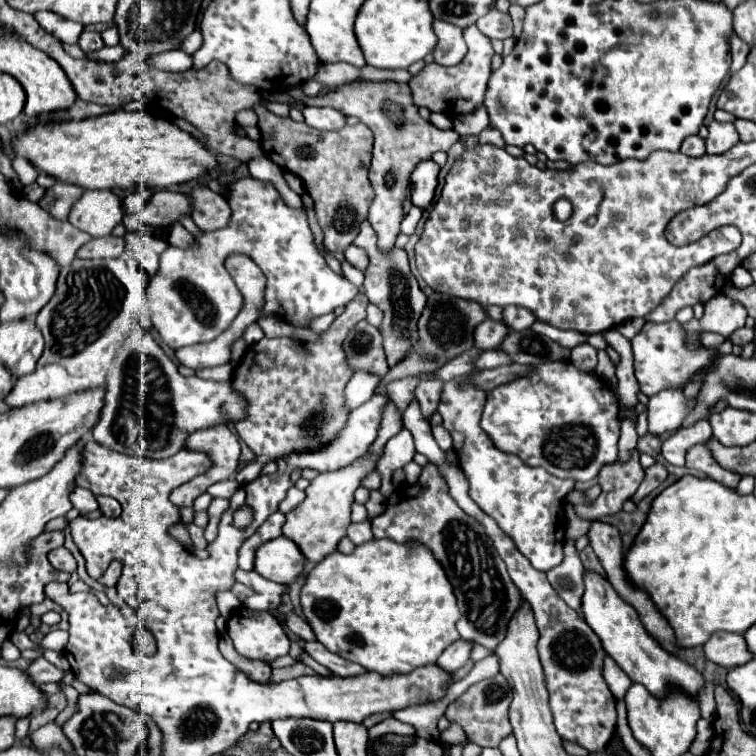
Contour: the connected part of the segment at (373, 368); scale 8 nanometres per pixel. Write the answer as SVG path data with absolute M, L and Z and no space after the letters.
M360 321L344 341L344 353L354 371L370 371L380 377L388 373L386 355L382 349L382 337L368 321Z

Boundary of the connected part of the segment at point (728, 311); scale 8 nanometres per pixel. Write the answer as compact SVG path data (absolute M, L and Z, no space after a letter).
M720 293L716 299L710 299L708 303L704 303L702 319L692 319L690 323L684 325L688 333L688 345L690 347L700 345L698 341L700 331L714 331L714 333L730 335L738 327L744 327L744 319L746 319L744 307L740 307L740 303Z

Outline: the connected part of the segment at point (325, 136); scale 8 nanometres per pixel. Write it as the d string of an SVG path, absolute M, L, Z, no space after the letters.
M262 105L254 107L254 111L258 113L258 127L262 133L262 151L276 165L302 179L306 193L314 201L326 249L342 253L356 239L360 223L368 217L368 207L374 199L374 191L368 181L374 143L372 131L362 123L342 127L340 131L318 131L308 127L304 121L298 123L290 117L278 117Z

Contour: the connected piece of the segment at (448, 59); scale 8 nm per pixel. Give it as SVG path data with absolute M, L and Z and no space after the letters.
M434 21L434 33L438 37L438 43L432 51L434 61L438 65L456 65L466 55L466 43L462 37L462 29L446 23L446 21Z

